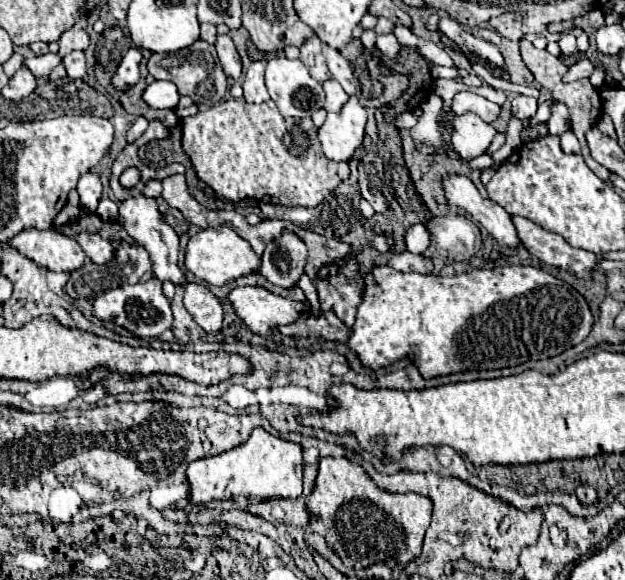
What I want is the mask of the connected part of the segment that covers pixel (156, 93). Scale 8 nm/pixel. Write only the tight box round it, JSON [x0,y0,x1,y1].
[143,81,179,109]

